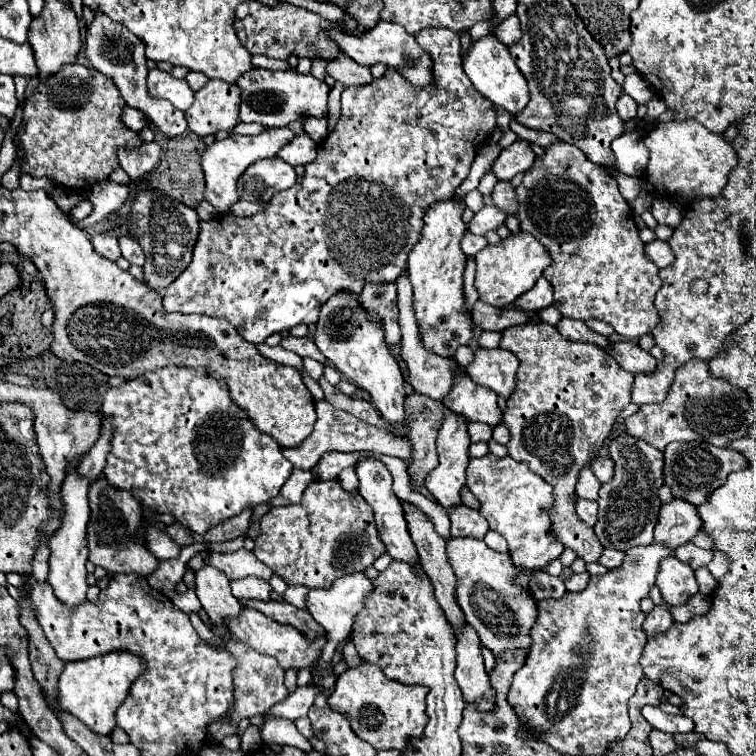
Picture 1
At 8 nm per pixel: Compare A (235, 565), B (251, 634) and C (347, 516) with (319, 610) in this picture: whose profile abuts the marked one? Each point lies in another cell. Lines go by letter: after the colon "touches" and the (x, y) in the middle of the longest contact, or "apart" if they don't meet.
A: apart
B: touches (322, 649)
C: touches (335, 580)

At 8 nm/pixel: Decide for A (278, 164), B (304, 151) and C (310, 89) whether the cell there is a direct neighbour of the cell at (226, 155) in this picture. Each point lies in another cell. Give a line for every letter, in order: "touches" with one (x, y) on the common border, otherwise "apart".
A: touches (246, 169)
B: touches (285, 144)
C: touches (278, 127)

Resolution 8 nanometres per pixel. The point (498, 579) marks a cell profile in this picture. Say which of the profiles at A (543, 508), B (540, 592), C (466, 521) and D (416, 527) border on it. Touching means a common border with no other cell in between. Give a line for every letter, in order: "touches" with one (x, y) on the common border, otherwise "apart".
A: touches (512, 560)
B: touches (532, 596)
C: touches (467, 537)
D: touches (457, 582)

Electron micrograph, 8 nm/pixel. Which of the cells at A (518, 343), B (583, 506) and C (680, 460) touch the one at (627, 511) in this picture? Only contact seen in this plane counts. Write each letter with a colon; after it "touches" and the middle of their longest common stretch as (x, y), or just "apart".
A: touches (597, 538)
B: touches (597, 513)
C: touches (663, 467)

